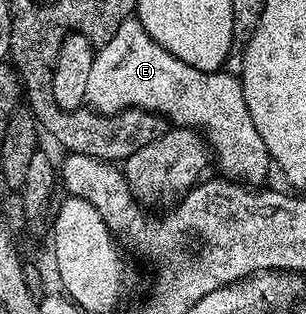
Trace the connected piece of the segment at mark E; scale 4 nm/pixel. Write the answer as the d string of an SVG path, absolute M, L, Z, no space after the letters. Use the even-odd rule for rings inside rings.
M131 16L127 20L123 20L123 24L119 24L119 32L115 32L115 36L111 36L111 40L107 40L105 46L100 47L93 55L93 63L91 64L91 73L87 83L86 103L98 114L118 114L120 110L151 110L162 114L174 127L187 126L200 132L205 141L209 143L212 157L215 159L217 166L224 177L240 182L246 186L254 188L260 187L261 182L268 176L271 171L271 159L267 152L267 144L263 144L263 136L259 136L259 128L255 128L255 120L251 120L251 112L247 112L247 100L243 100L243 88L241 87L241 79L236 73L225 74L224 69L220 70L200 70L199 68L191 68L191 64L183 64L183 60L179 60L179 56L173 56L171 52L167 52L167 48L163 48L155 40L151 40L151 36L143 28L143 24L136 16Z

